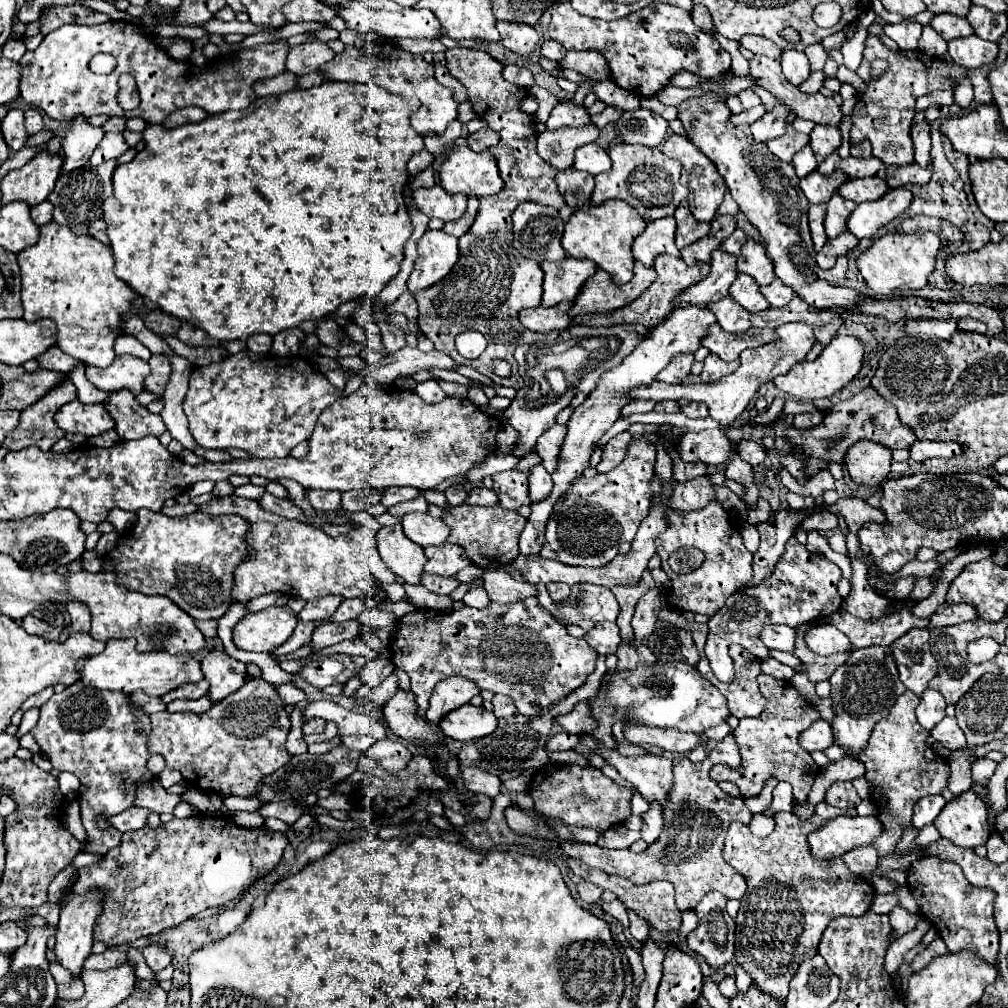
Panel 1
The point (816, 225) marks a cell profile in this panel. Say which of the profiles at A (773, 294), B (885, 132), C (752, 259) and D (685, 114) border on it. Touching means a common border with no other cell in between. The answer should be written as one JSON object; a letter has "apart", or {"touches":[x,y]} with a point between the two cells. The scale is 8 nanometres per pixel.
{"A":"apart","B":"apart","C":"apart","D":{"touches":[810,229]}}

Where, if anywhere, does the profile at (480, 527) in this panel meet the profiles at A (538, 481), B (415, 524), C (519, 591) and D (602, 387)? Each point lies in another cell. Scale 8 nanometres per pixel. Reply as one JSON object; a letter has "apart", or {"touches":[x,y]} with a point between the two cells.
{"A":"apart","B":{"touches":[448,527]},"C":{"touches":[494,568]},"D":{"touches":[519,536]}}

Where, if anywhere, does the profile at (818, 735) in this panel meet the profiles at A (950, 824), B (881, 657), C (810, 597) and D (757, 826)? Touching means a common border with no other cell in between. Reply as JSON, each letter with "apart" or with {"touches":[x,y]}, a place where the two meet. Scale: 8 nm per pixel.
{"A":"apart","B":{"touches":[833,733]},"C":"apart","D":"apart"}

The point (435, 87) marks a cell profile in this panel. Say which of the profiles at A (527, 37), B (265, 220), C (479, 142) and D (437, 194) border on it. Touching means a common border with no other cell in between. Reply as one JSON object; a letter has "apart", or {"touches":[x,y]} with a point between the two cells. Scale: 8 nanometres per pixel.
{"A":"apart","B":{"touches":[391,93]},"C":"apart","D":"apart"}

